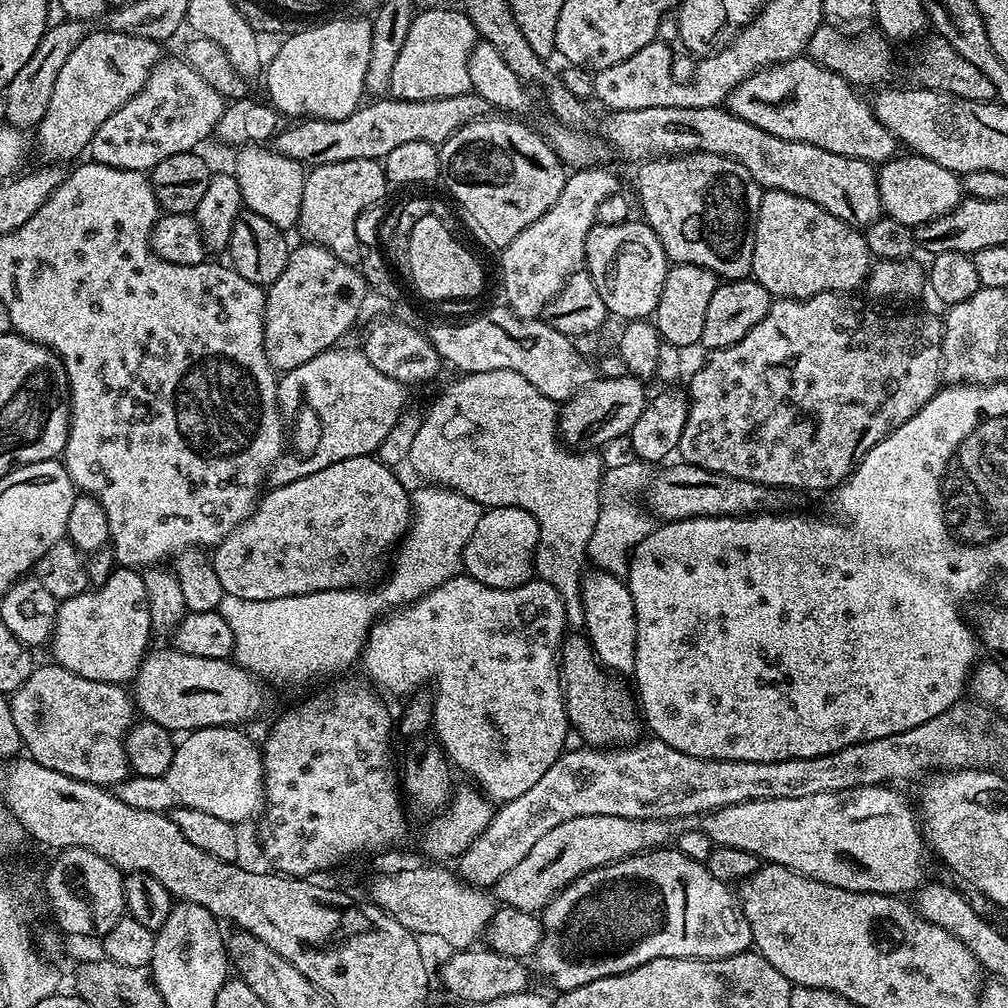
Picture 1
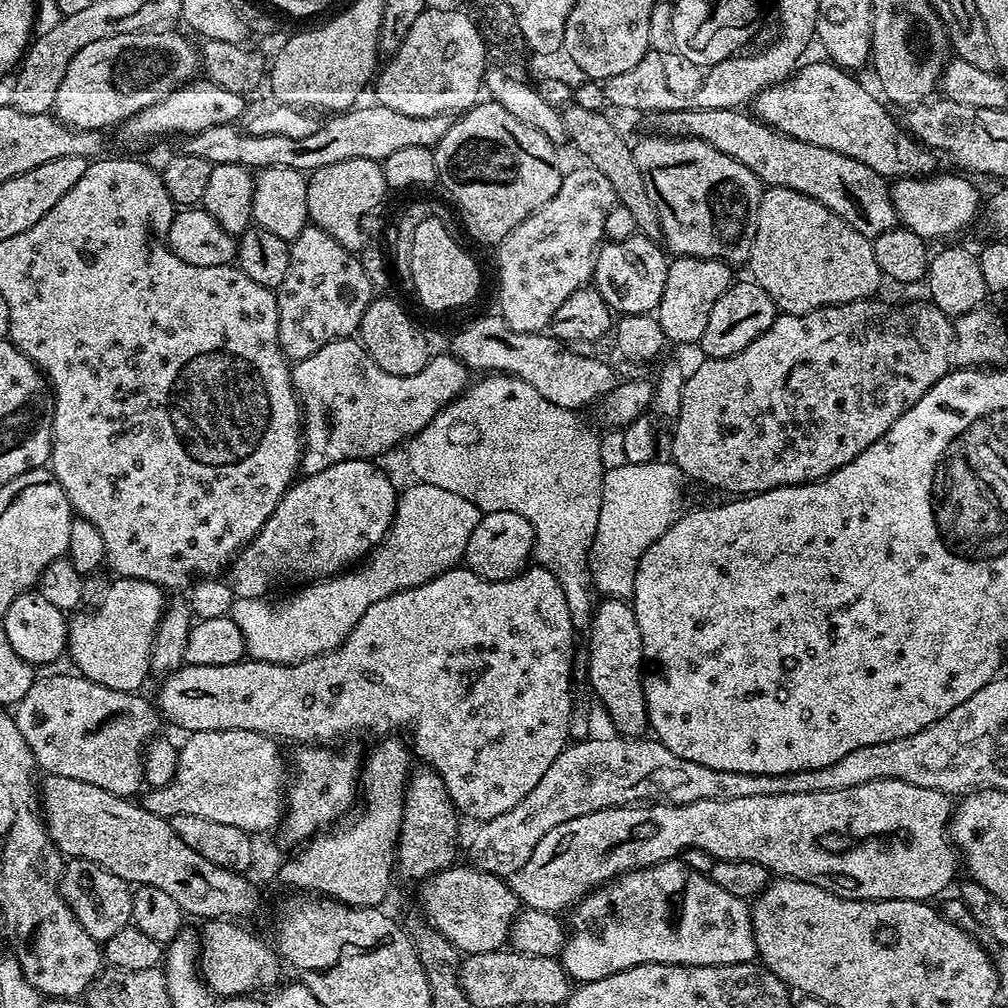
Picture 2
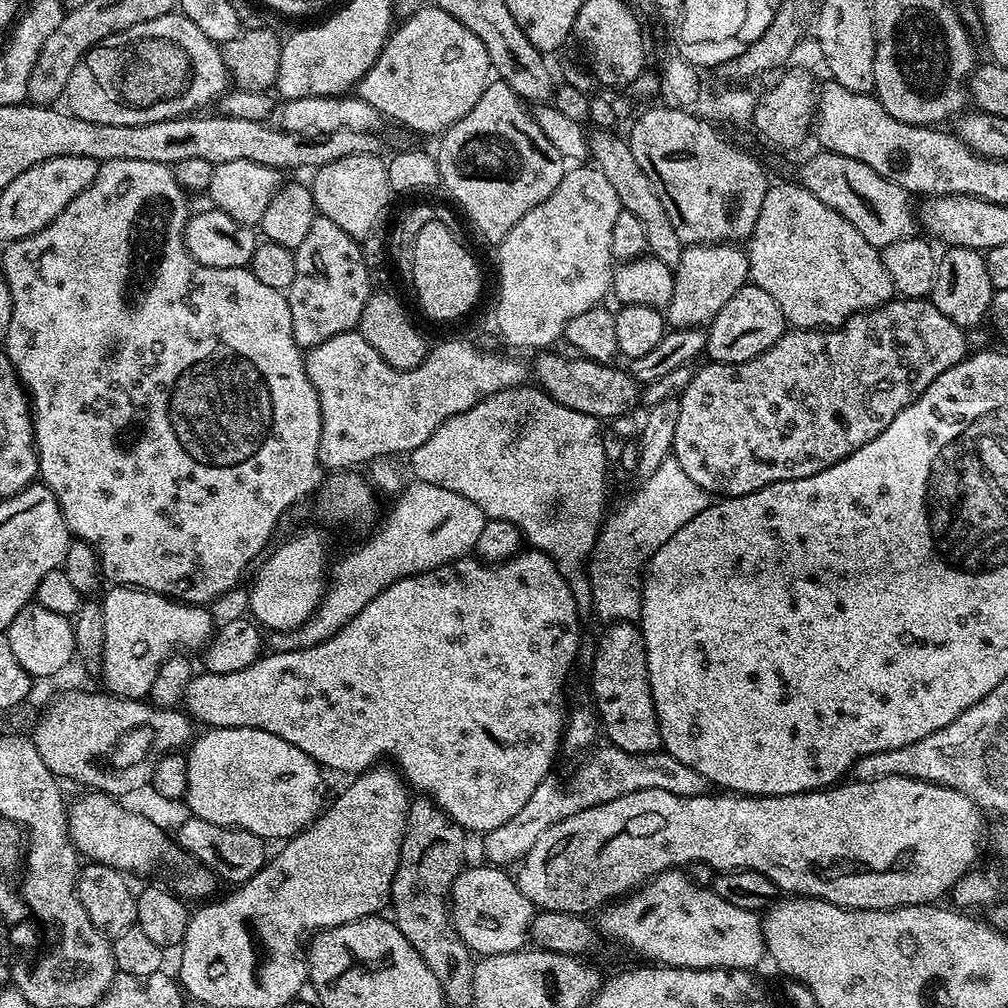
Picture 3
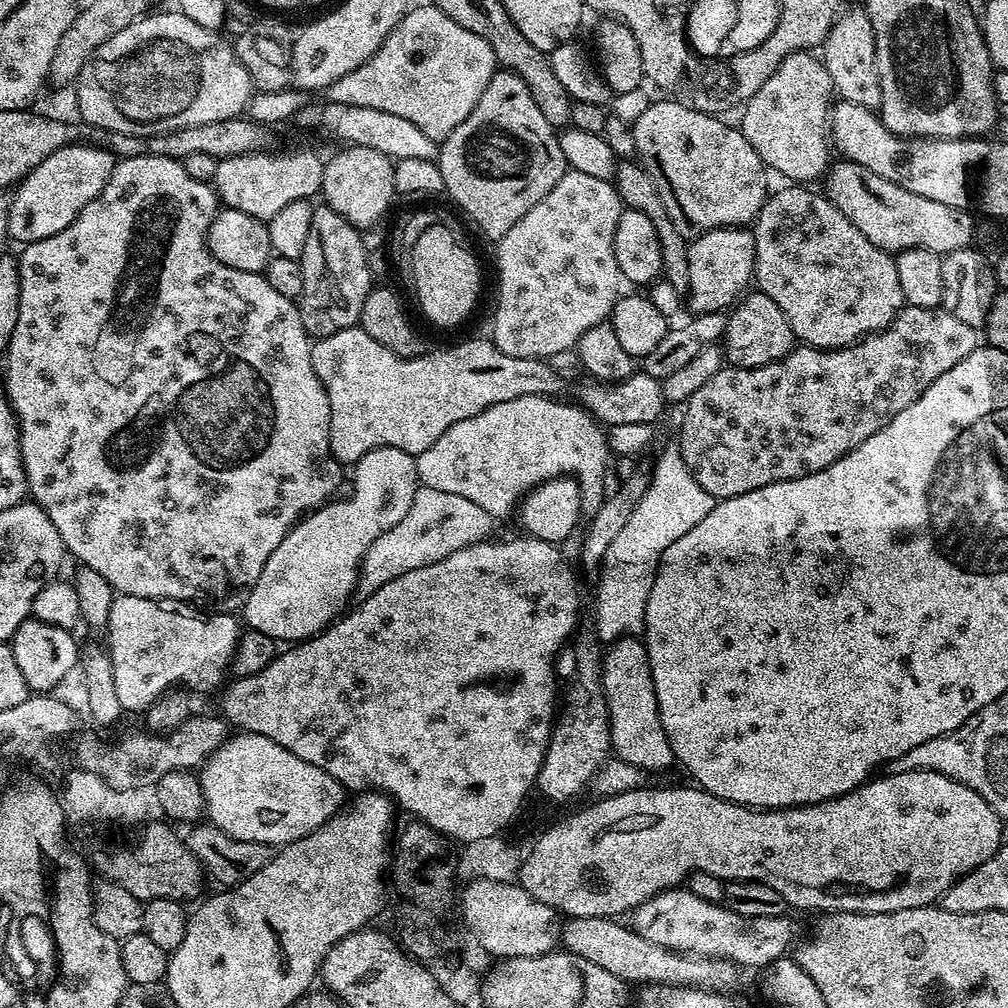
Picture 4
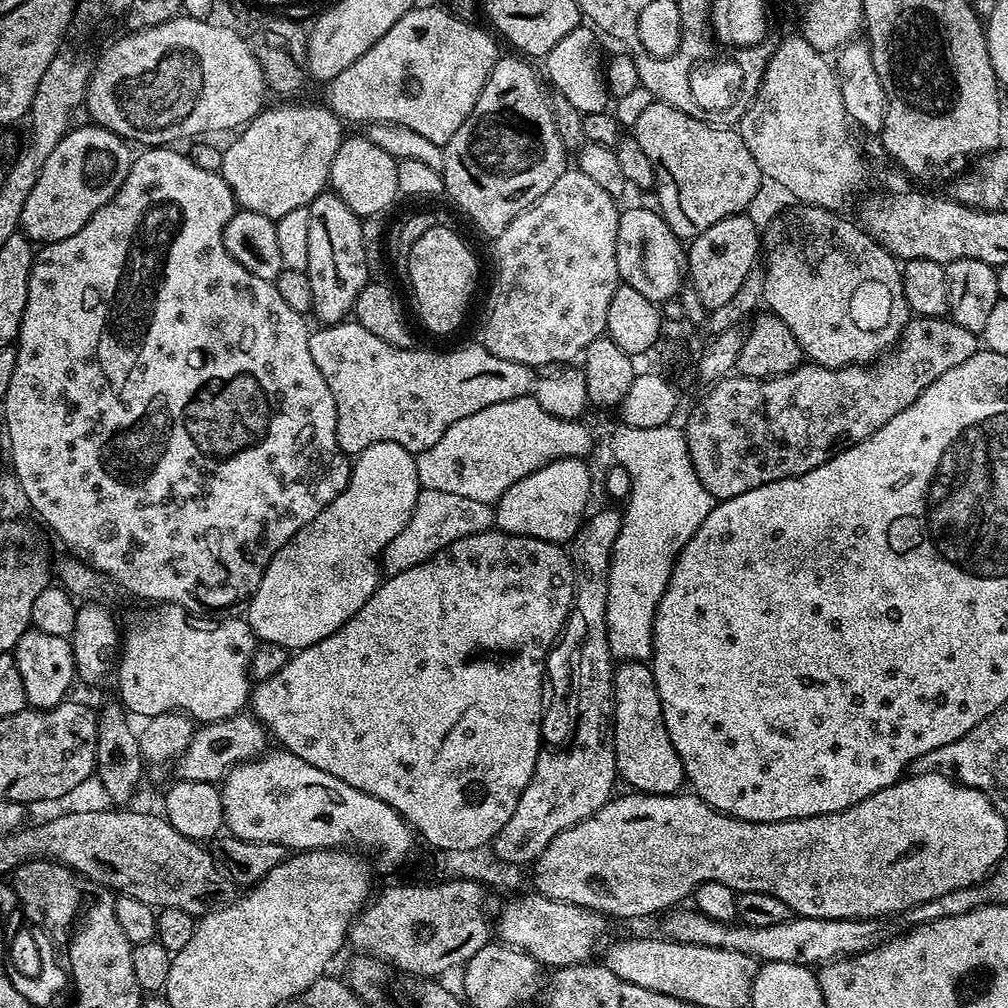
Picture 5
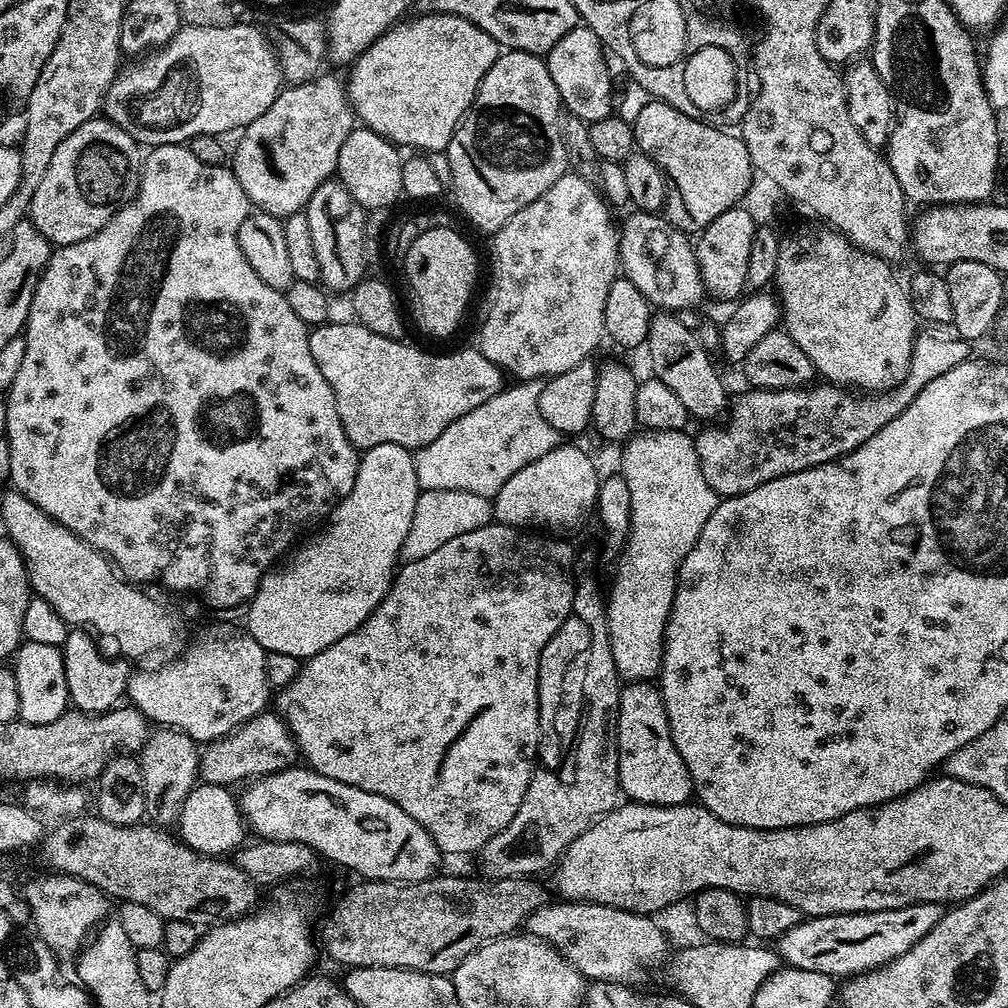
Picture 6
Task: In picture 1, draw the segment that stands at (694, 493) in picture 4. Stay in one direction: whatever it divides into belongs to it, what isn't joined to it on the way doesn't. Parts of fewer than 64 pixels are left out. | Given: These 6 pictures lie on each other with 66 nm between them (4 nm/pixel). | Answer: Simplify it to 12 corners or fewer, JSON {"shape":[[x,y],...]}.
{"shape":[[616,464],[602,477],[588,560],[628,575],[654,520],[638,499],[650,472]]}

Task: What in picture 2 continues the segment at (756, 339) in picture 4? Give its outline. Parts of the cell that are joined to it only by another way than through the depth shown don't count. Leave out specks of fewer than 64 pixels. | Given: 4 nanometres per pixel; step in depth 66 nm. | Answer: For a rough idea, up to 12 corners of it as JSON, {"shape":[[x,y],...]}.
{"shape":[[751,278],[714,302],[698,348],[710,360],[770,330],[776,303]]}

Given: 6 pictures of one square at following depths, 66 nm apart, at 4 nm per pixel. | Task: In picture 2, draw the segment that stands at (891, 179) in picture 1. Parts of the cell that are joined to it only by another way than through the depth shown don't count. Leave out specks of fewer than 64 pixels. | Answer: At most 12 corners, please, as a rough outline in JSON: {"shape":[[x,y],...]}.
{"shape":[[967,175],[902,176],[897,221],[925,242],[982,208]]}

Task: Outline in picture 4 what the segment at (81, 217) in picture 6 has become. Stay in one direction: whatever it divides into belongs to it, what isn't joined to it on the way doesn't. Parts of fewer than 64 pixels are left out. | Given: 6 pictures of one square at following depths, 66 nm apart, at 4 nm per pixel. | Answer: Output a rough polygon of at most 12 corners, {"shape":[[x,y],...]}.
{"shape":[[54,150],[8,200],[9,237],[58,234],[98,194],[117,157]]}

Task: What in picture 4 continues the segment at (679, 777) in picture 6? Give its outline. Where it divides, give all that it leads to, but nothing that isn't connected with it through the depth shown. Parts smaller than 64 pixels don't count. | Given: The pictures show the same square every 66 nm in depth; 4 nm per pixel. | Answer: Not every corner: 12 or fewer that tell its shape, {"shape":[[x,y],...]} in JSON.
{"shape":[[607,645],[600,681],[615,759],[673,767],[648,647]]}

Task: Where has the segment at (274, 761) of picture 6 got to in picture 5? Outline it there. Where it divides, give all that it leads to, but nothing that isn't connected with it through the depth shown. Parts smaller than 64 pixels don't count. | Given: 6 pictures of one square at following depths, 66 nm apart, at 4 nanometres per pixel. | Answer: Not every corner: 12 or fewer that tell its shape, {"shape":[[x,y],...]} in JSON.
{"shape":[[251,714],[193,731],[175,775],[216,784],[263,756],[269,733]]}

